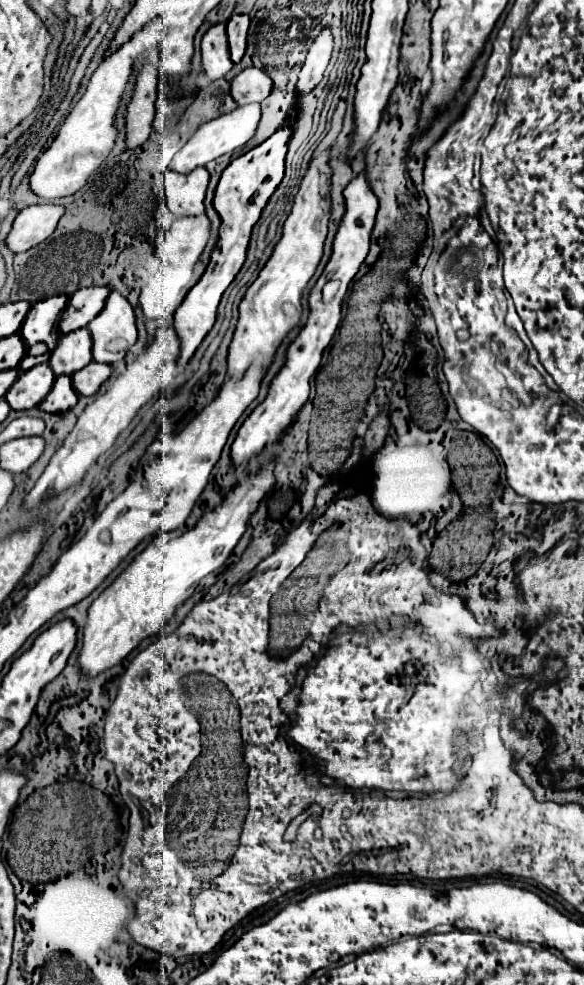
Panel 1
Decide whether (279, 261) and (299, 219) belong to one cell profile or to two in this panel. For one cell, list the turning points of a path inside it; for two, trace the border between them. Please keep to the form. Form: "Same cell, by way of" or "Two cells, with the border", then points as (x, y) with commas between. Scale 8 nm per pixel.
Same cell, by way of (295, 236)

